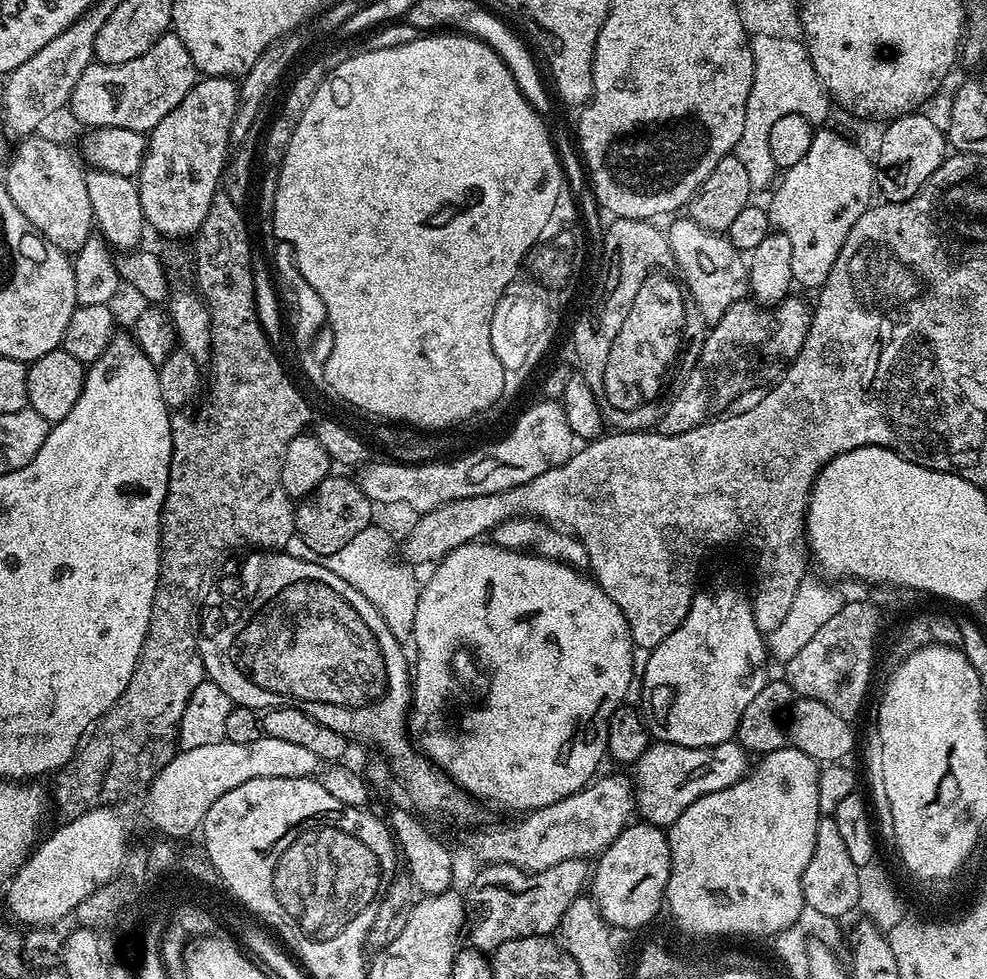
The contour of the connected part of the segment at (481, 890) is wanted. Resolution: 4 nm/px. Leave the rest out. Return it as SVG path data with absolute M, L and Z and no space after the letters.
M570 858L566 862L558 862L556 866L550 866L541 872L524 872L520 868L515 868L509 864L490 864L485 863L484 869L477 874L472 880L472 900L470 896L470 904L476 907L476 912L480 917L476 920L476 925L472 928L471 947L477 948L479 952L491 954L496 951L498 946L502 946L502 942L510 942L510 938L530 938L531 936L552 936L559 929L562 918L566 914L566 910L570 910L570 900L575 900L577 896L585 891L586 885L590 880L590 864L587 859L579 860L578 858Z

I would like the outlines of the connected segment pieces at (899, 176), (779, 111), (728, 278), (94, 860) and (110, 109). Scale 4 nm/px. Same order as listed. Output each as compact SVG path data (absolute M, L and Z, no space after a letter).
M913 114L911 116L899 116L897 120L891 121L884 129L884 137L882 138L882 146L879 152L874 156L874 184L885 201L893 200L909 200L914 198L914 194L918 194L918 190L922 190L922 186L932 175L934 170L938 170L938 166L944 163L946 159L946 132L943 127L940 128L928 116L920 116L924 114Z
M753 35L751 41L756 67L754 86L750 86L750 98L746 102L746 126L742 126L742 138L738 138L734 155L746 169L750 186L760 190L768 183L771 185L778 176L774 157L770 155L770 129L774 127L774 122L778 122L778 118L786 118L786 114L799 112L806 117L816 118L820 103L826 100L826 93L824 83L810 62L807 47L800 40Z
M691 218L683 219L674 221L666 228L674 268L682 277L683 287L691 303L692 300L696 303L697 310L708 322L715 322L722 318L722 314L726 314L726 310L730 310L730 306L734 306L734 302L749 295L749 261L745 253L736 248L727 235L703 228Z
M101 806L98 808L91 808L89 812L84 812L80 816L73 816L63 821L64 825L61 828L56 828L48 837L41 839L39 843L31 849L30 855L25 859L24 863L12 873L10 879L7 881L6 887L8 887L8 912L13 916L13 921L21 920L24 924L32 924L28 926L52 926L55 920L60 920L63 916L71 917L77 906L81 904L86 898L90 898L95 891L109 883L117 875L119 875L121 868L126 861L126 849L124 847L128 844L128 828L124 825L124 820L119 816L117 809L112 806Z
M165 34L158 38L158 42L154 42L154 46L150 46L150 50L146 50L146 54L130 62L125 64L93 62L86 66L86 70L82 70L82 78L78 78L78 86L74 86L70 109L72 108L73 118L80 124L88 124L89 129L121 128L147 134L154 126L158 126L158 122L162 122L162 118L166 118L166 114L170 114L170 110L174 110L174 106L178 106L178 102L182 102L182 98L186 98L186 94L197 79L198 73L190 58L190 50L182 46L176 35Z

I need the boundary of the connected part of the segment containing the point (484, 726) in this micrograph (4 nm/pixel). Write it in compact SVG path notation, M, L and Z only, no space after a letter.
M473 542L463 544L448 553L443 560L435 565L436 568L432 572L432 577L427 581L423 581L420 589L420 597L418 598L418 610L414 614L414 628L412 630L411 643L416 644L416 660L414 656L414 675L412 676L412 699L410 701L410 711L408 714L408 735L413 744L423 755L427 756L444 775L452 779L459 788L463 788L469 796L477 801L493 800L500 808L509 808L510 811L516 812L512 814L527 814L529 812L537 812L539 808L550 806L554 802L558 802L562 798L566 798L570 794L574 794L579 788L584 788L590 781L601 771L600 763L606 760L608 751L608 723L614 714L614 710L618 710L625 703L624 700L628 696L628 687L633 687L634 679L632 677L632 635L630 634L630 626L626 622L626 618L622 614L622 610L618 610L618 606L614 602L614 598L610 598L601 590L599 584L591 575L583 576L579 567L565 564L563 560L551 560L545 556L534 556L530 552L517 550L514 548L502 548L498 544L491 542Z

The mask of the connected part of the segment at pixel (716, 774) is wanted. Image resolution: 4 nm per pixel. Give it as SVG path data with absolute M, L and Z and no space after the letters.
M735 739L718 746L674 746L659 742L649 743L648 748L634 762L634 795L636 808L645 821L667 829L698 798L734 786L748 772L750 753Z

